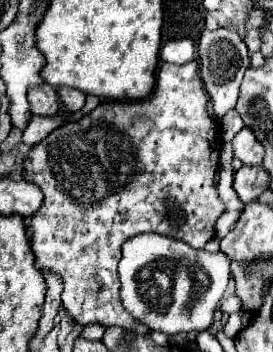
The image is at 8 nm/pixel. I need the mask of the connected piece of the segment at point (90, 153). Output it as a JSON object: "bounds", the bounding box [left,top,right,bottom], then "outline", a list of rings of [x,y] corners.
{"bounds":[23,61,223,333],"outline":[[[189,61],[185,65],[173,65],[173,63],[161,63],[159,73],[157,73],[157,83],[155,89],[151,91],[151,95],[147,99],[141,101],[101,101],[91,113],[87,113],[83,119],[79,121],[69,121],[63,127],[51,131],[41,143],[33,145],[31,151],[25,157],[23,163],[23,175],[27,181],[35,183],[43,193],[45,193],[45,201],[41,205],[41,209],[31,217],[31,227],[33,227],[33,241],[31,241],[31,249],[35,253],[35,265],[37,269],[49,269],[55,271],[63,277],[65,281],[65,289],[61,293],[63,305],[69,313],[69,317],[79,323],[79,325],[89,325],[89,323],[101,323],[105,327],[109,325],[119,325],[123,329],[133,329],[135,333],[149,333],[149,329],[145,325],[139,325],[139,321],[135,321],[121,305],[119,301],[119,275],[117,275],[117,263],[121,259],[121,245],[131,239],[133,235],[141,235],[141,233],[159,233],[159,235],[167,235],[173,239],[181,239],[185,243],[189,243],[195,249],[203,249],[205,243],[209,239],[213,239],[215,235],[215,221],[219,219],[219,215],[223,213],[223,203],[219,201],[217,195],[217,187],[215,187],[215,173],[217,173],[217,165],[219,165],[219,151],[217,151],[217,129],[215,129],[215,121],[209,117],[207,111],[207,91],[203,89],[203,81],[199,77],[199,63],[197,61]]]}

